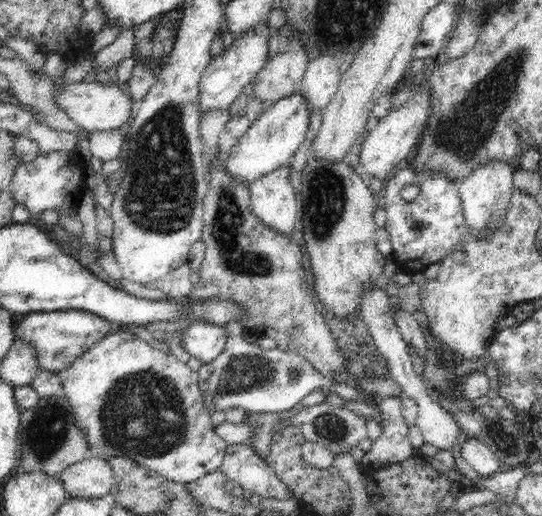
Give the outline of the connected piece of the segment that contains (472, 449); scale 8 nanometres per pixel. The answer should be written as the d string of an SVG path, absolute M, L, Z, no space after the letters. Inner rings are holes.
M468 437L468 439L460 445L461 457L467 462L476 473L481 475L481 478L493 475L501 462L497 460L497 456L487 446L487 443L479 440L477 437Z

